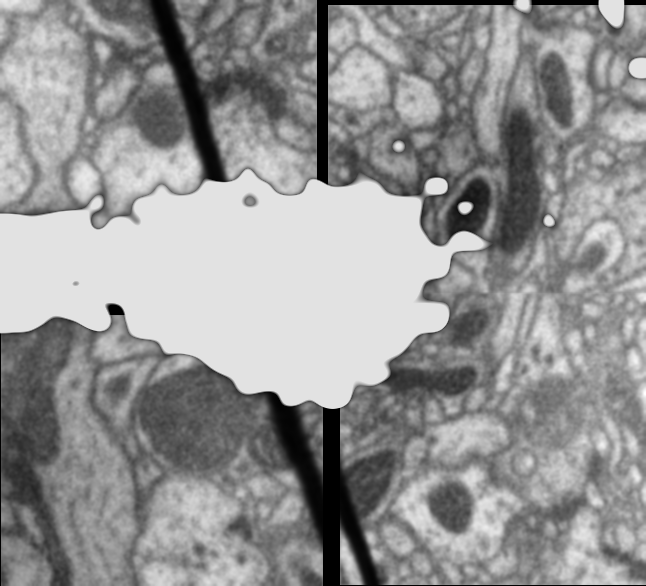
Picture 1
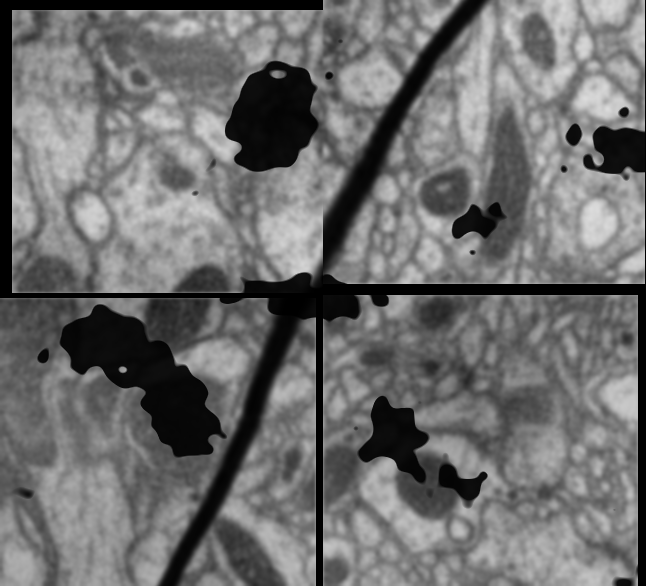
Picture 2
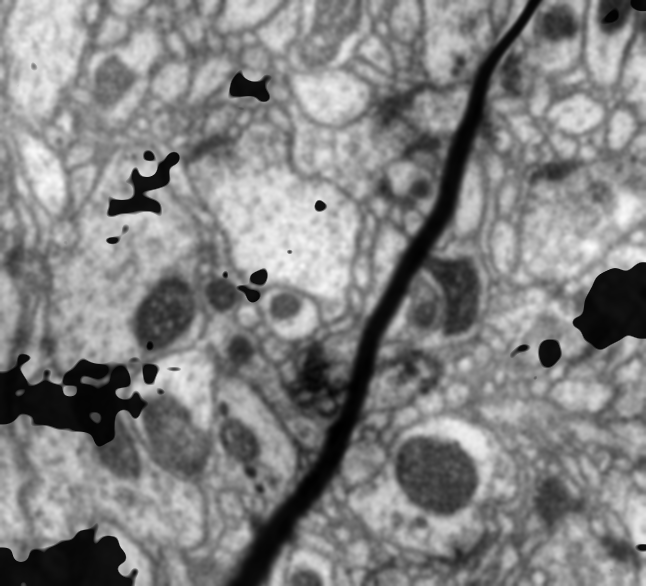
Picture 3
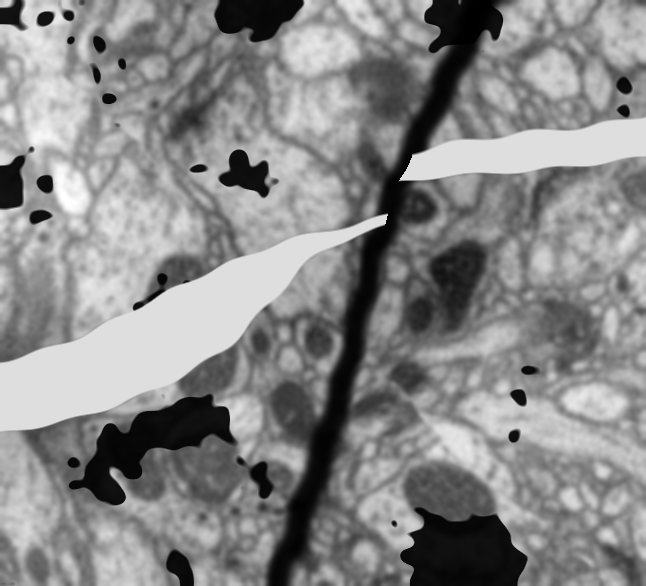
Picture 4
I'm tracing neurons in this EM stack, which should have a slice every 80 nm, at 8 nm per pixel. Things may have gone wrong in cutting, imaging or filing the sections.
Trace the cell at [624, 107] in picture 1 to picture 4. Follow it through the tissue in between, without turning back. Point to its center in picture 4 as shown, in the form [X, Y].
[553, 72]

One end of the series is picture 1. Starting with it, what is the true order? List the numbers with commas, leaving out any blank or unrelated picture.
1, 2, 4, 3

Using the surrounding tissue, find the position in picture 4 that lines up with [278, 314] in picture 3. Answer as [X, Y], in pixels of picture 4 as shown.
[312, 357]

